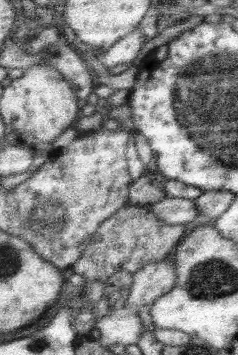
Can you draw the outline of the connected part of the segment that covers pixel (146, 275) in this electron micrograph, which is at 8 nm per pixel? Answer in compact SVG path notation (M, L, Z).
M163 259L136 271L129 297L123 306L131 307L135 312L139 312L141 307L151 307L159 297L176 287L176 269L175 262Z

